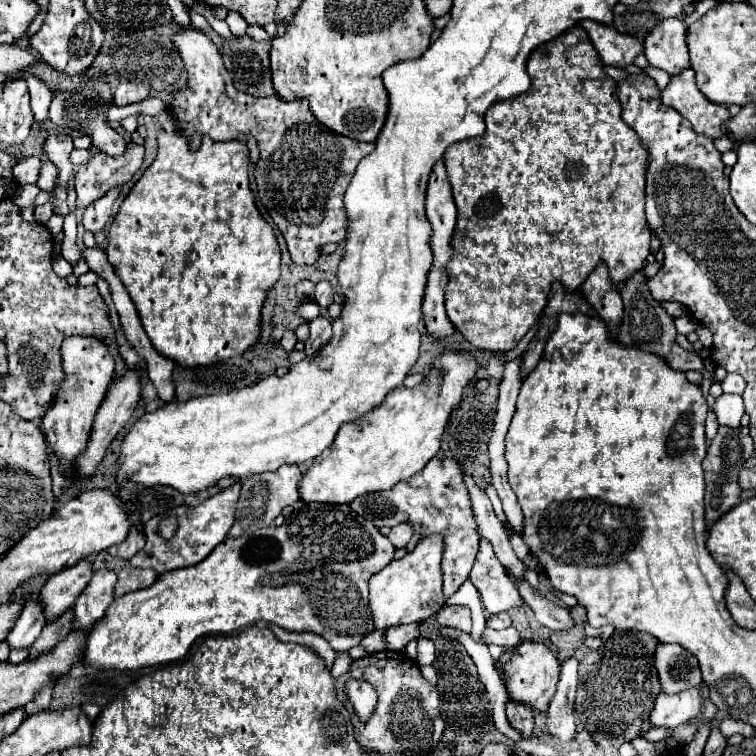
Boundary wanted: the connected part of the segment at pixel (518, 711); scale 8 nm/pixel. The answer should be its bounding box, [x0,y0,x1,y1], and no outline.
[507,701,533,737]

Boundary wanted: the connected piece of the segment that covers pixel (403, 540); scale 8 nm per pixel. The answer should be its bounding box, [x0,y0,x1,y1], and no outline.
[389,525,413,549]

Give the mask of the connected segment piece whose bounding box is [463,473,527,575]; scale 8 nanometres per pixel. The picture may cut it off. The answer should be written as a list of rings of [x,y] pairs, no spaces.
[[[463,473],[463,479],[465,479],[465,487],[469,491],[469,497],[471,497],[471,503],[473,503],[473,513],[475,513],[475,521],[477,521],[477,531],[483,539],[487,539],[493,549],[495,549],[495,555],[499,557],[501,565],[513,565],[513,569],[517,569],[517,573],[525,573],[525,565],[517,559],[515,551],[511,549],[509,545],[509,539],[507,539],[507,533],[501,525],[501,521],[497,519],[493,507],[491,507],[491,501],[489,497],[485,495],[483,489],[479,489],[473,481],[471,475]]]

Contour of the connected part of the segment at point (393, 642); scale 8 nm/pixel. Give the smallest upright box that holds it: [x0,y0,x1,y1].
[387,625,419,651]

